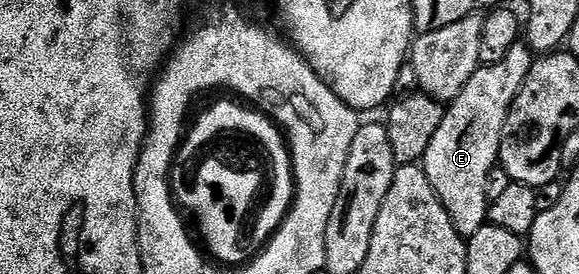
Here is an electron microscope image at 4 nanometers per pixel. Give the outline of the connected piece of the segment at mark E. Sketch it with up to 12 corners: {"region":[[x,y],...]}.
{"region":[[508,48],[445,107],[424,169],[454,231],[488,222],[506,111],[535,55]]}

